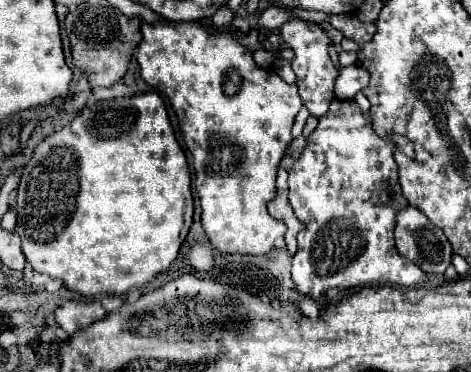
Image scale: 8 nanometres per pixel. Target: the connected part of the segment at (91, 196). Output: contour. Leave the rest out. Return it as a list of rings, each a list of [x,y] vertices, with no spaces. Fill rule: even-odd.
[[[147,91],[135,97],[119,97],[119,99],[107,99],[97,101],[93,109],[83,109],[69,125],[65,125],[61,131],[55,131],[47,139],[43,139],[29,163],[23,167],[21,173],[21,185],[17,189],[17,235],[23,241],[23,253],[27,261],[33,265],[37,273],[45,273],[57,279],[63,279],[63,283],[76,293],[81,295],[99,295],[99,293],[113,293],[121,295],[133,287],[141,287],[155,279],[157,273],[165,271],[177,257],[181,243],[185,241],[189,229],[193,223],[193,195],[191,195],[191,173],[185,159],[185,153],[181,145],[175,139],[175,131],[171,127],[165,101],[159,93]]]

